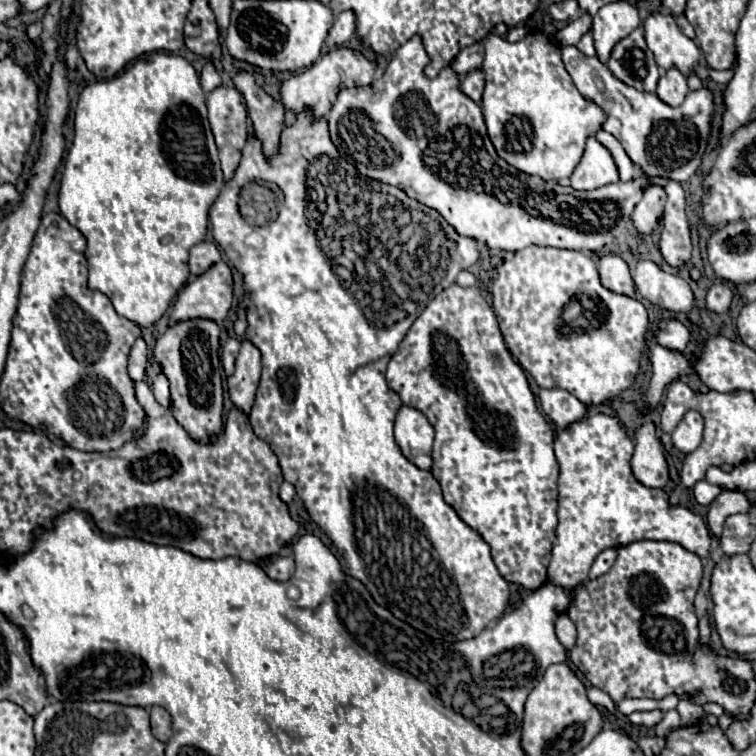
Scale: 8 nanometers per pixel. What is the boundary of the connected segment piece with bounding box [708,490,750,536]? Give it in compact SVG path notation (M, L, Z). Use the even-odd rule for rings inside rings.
M722 490L722 494L710 504L708 526L714 534L720 536L726 516L738 514L738 512L748 512L748 510L750 510L750 502L748 502L746 494L742 494L738 490Z

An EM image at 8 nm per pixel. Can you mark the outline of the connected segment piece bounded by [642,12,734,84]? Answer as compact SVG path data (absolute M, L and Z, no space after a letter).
M652 12L648 18L644 18L642 28L644 28L644 40L646 40L648 48L652 50L654 60L656 60L656 64L658 64L660 68L664 68L664 70L678 68L678 70L680 70L682 74L686 74L686 76L688 76L690 72L696 72L702 80L710 78L710 80L716 80L716 82L722 82L722 84L728 84L730 78L734 76L732 70L730 70L730 74L728 74L728 72L716 72L716 70L710 70L708 66L700 66L702 54L700 54L698 46L696 46L690 38L686 38L686 36L680 32L680 28L678 28L678 24L676 24L676 18L674 18L672 14Z

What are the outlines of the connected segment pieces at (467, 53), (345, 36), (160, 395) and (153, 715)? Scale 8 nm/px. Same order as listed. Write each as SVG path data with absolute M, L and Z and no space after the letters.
M476 42L476 44L460 50L460 54L452 60L452 68L456 70L456 74L462 76L462 74L468 74L470 70L480 68L482 58L484 58L484 46L482 46L482 42Z
M344 10L336 16L336 22L328 34L330 46L342 46L356 34L356 16L352 10Z
M160 373L157 377L158 379L154 380L152 384L152 392L154 392L154 398L156 398L156 402L158 402L158 404L162 404L162 406L164 406L165 408L169 408L170 406L169 382L163 373Z
M152 706L150 708L150 726L152 726L152 734L160 742L166 744L170 740L170 736L172 736L172 718L162 706Z

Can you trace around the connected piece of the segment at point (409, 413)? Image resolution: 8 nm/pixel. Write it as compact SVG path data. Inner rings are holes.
M402 406L396 416L394 436L402 454L412 464L416 464L422 470L430 470L434 428L430 426L430 422L426 422L426 416L422 412Z

